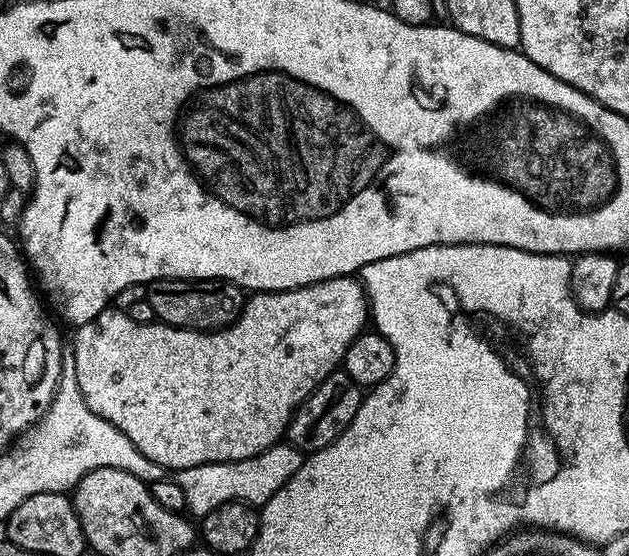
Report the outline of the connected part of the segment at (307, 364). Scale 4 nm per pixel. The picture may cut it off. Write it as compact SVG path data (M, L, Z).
M338 275L334 279L326 279L322 283L310 283L306 287L294 287L290 291L259 291L251 294L246 300L246 306L238 315L235 323L221 327L219 331L189 331L186 327L169 327L166 323L155 321L148 325L140 325L132 321L125 311L107 309L101 311L92 321L81 324L72 338L76 353L76 381L80 381L80 393L84 393L84 401L88 401L88 409L104 421L116 425L148 457L148 461L156 461L156 465L165 467L176 473L185 467L195 467L205 463L231 463L247 459L253 455L267 451L275 446L278 439L287 434L290 419L302 402L323 383L333 371L343 366L346 351L356 341L359 335L367 330L368 320L372 315L372 304L366 297L365 286L357 283L357 278L349 275Z

